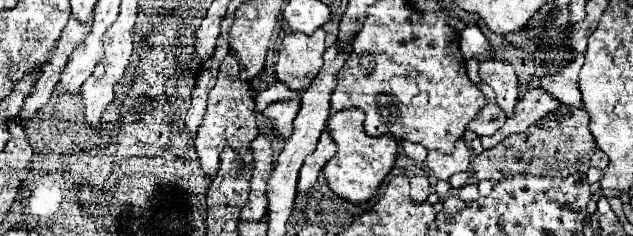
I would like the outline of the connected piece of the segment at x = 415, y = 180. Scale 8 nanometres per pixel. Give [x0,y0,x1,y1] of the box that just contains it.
[411,176,429,202]

